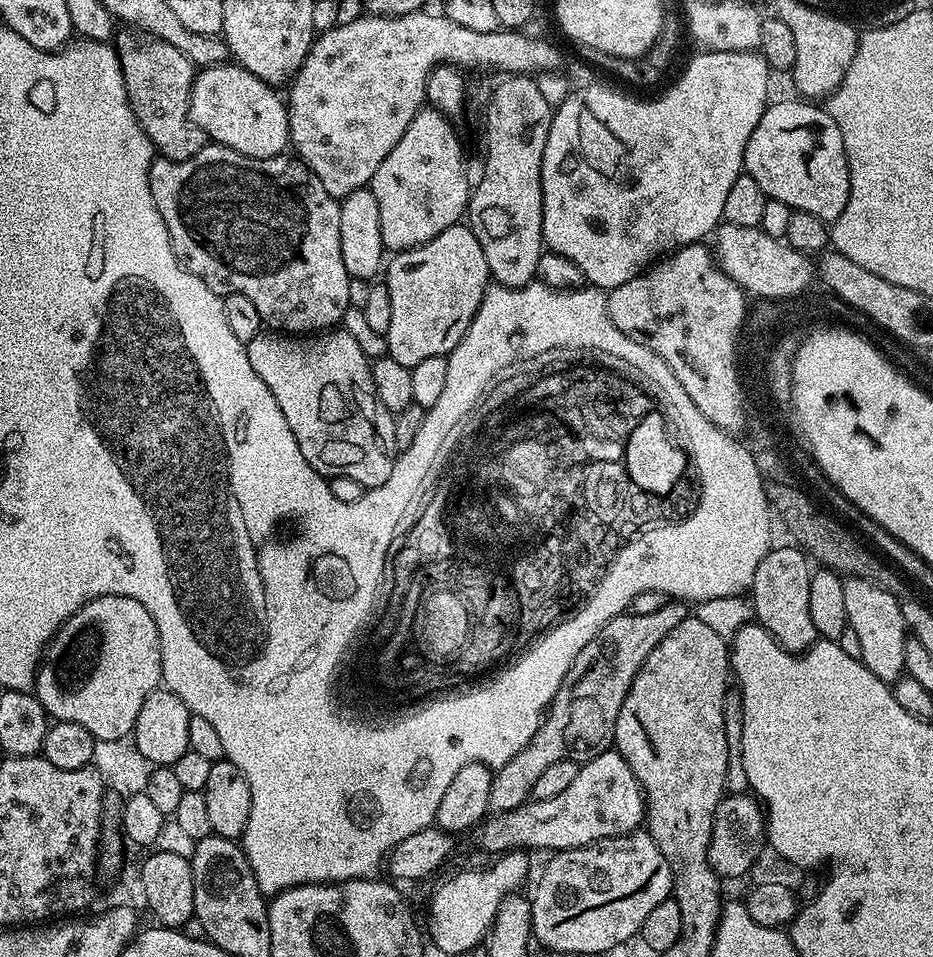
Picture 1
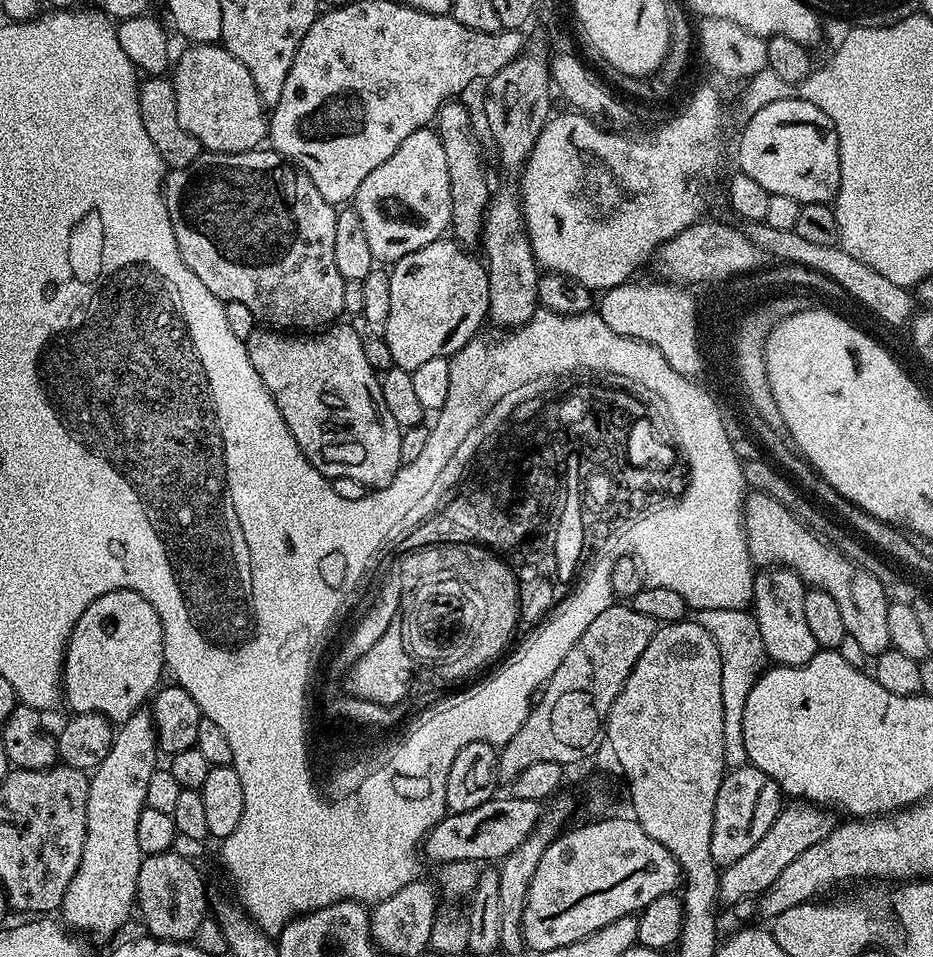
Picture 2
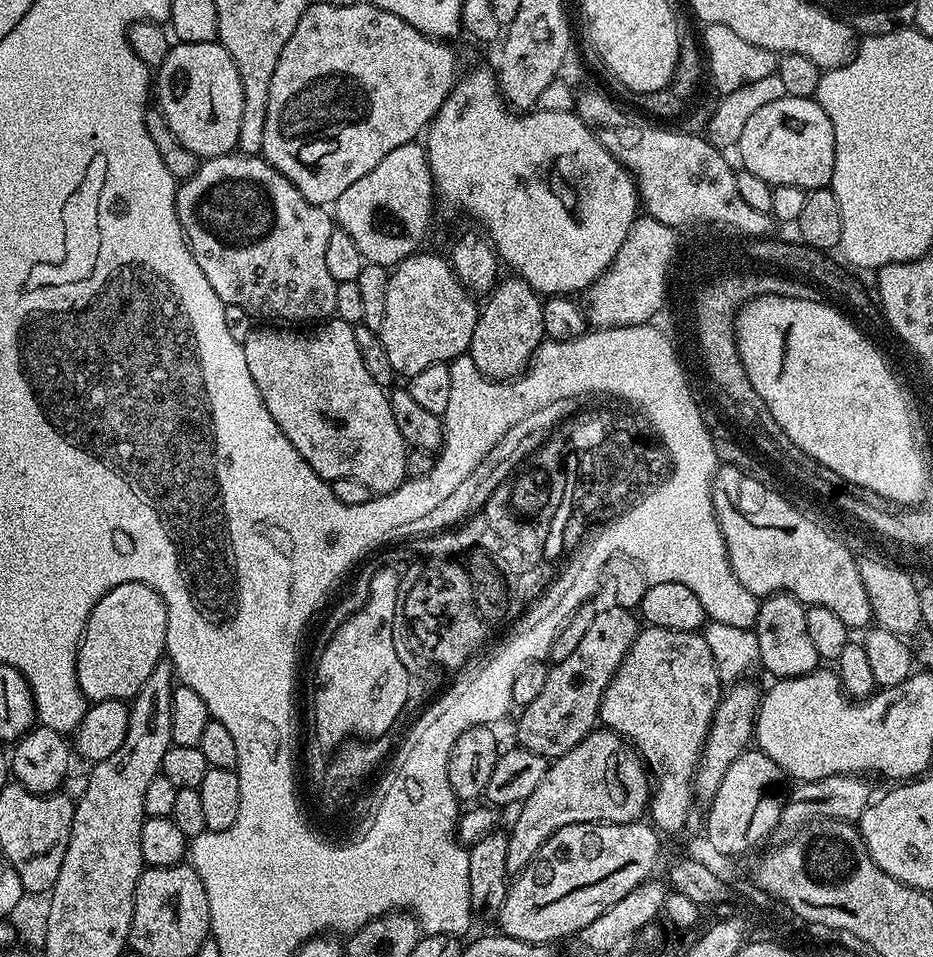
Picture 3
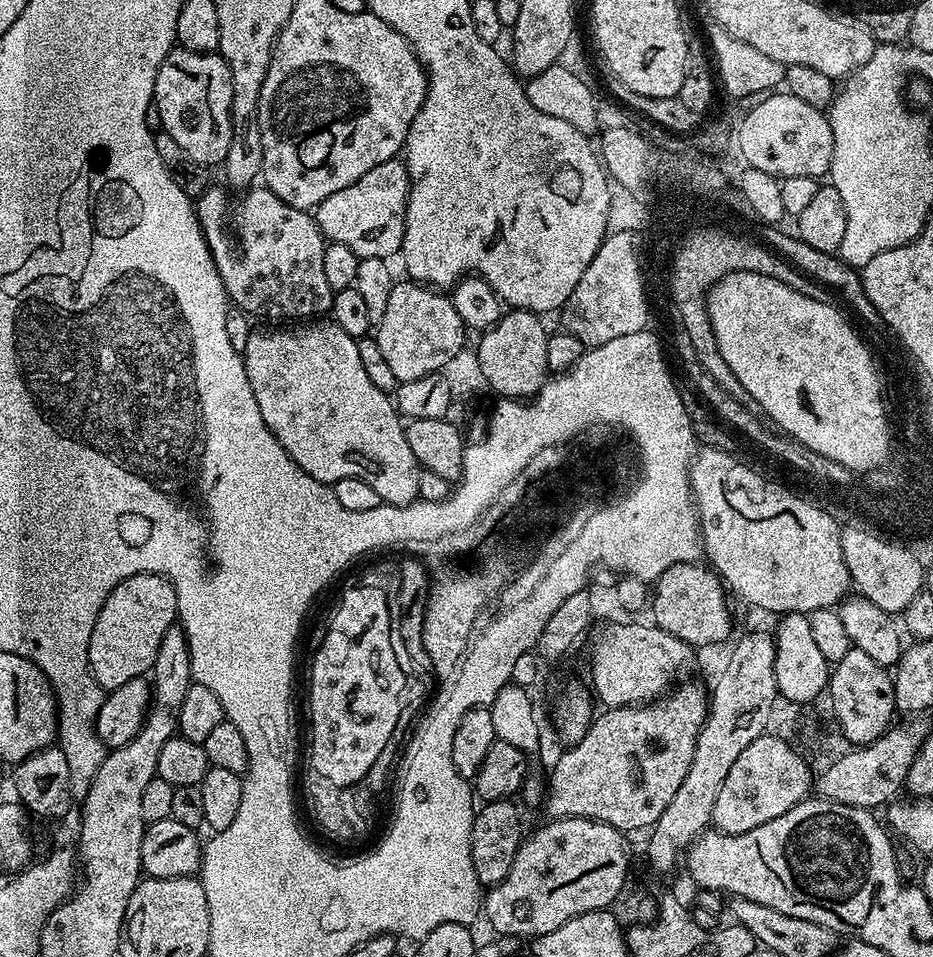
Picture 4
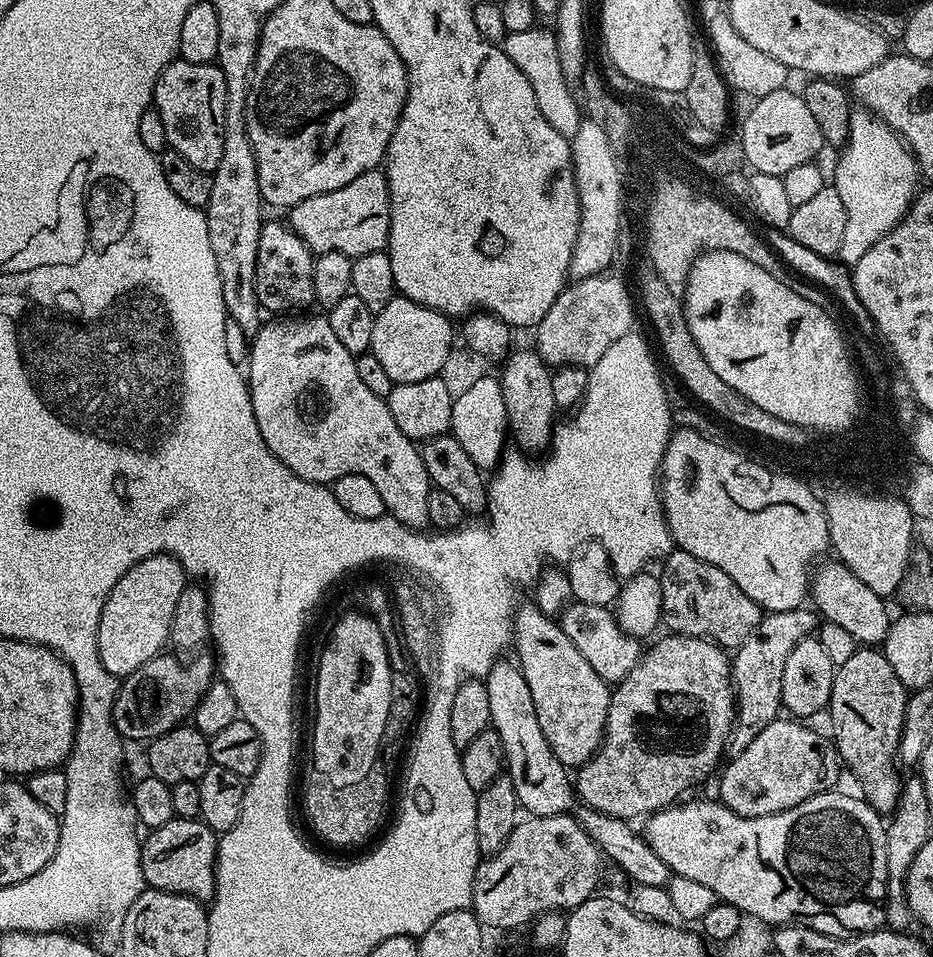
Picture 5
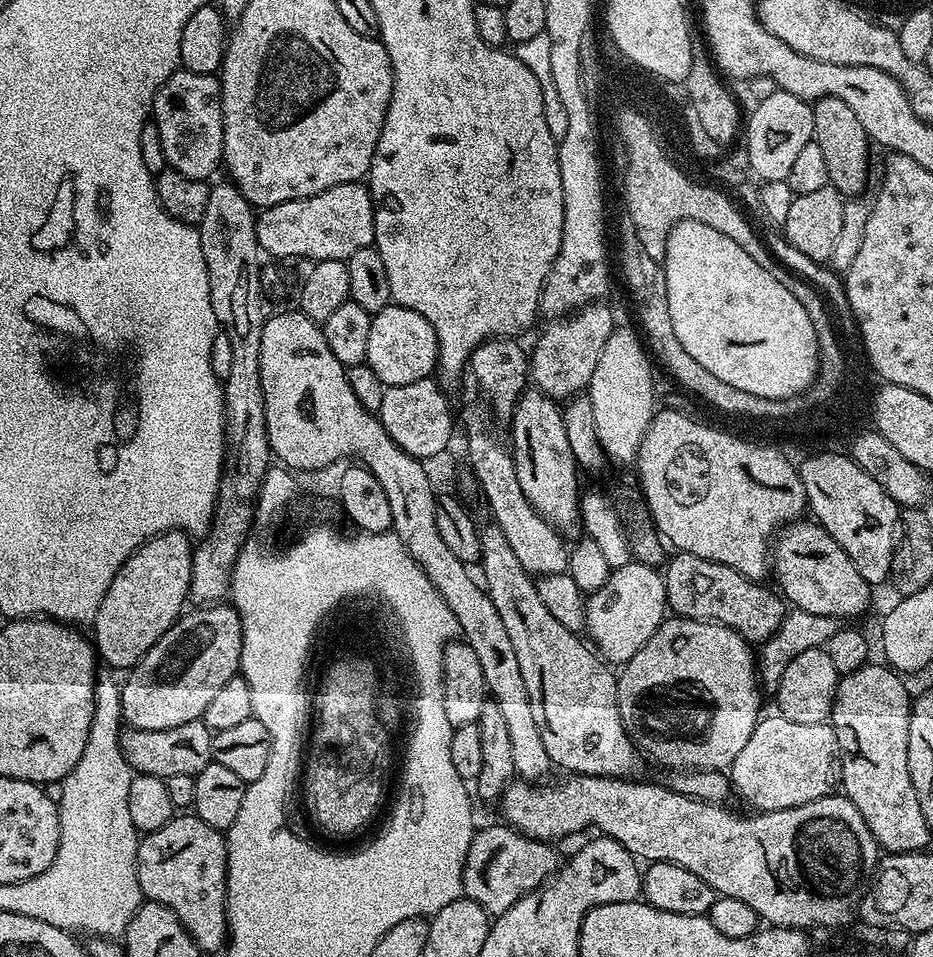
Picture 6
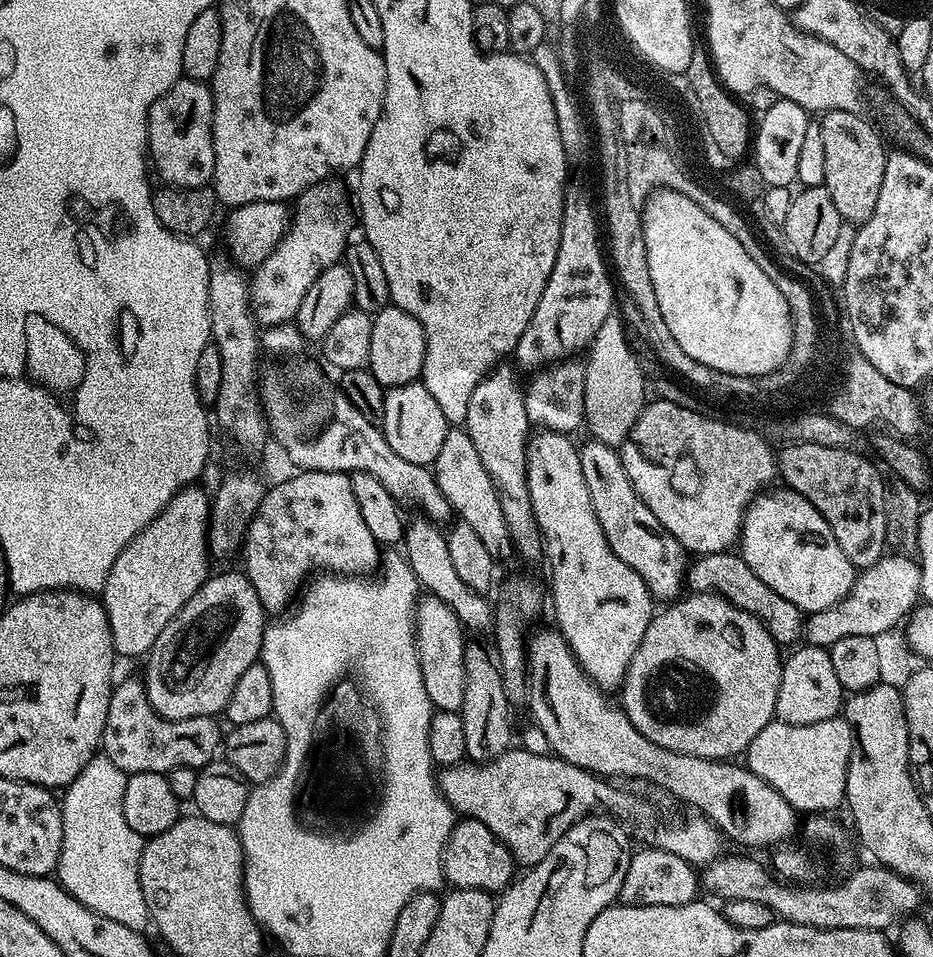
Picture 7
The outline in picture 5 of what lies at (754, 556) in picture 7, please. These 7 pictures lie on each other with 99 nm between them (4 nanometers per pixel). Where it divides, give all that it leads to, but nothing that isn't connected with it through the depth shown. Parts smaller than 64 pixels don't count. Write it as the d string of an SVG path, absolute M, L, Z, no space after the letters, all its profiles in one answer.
M832 558L829 564L823 564L810 576L810 600L815 611L825 621L843 626L849 634L854 634L857 645L883 645L890 623L885 597L874 594L874 590L870 590L870 586L866 586L866 582L862 582L862 578L853 574L839 559Z

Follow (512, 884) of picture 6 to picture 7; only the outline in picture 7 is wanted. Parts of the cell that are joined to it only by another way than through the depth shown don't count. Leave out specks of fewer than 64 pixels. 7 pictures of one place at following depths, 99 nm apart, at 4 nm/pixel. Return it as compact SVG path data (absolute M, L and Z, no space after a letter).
M467 818L457 819L452 836L448 840L448 847L444 850L444 879L452 888L465 888L466 890L482 890L493 894L503 893L504 889L512 883L517 875L518 865L512 858L512 852L502 843L486 826L477 820Z

